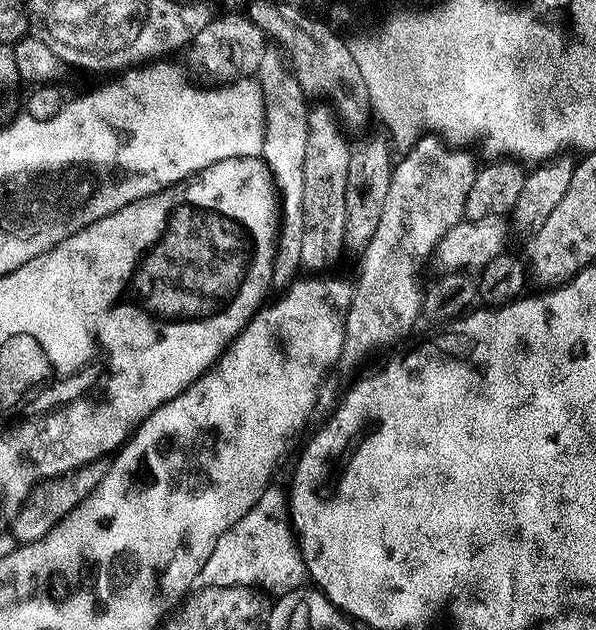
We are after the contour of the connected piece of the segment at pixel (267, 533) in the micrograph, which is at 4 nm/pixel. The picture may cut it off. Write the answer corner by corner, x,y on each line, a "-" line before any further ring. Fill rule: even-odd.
270,485
255,503
254,509
250,509
242,520
236,521
218,539
206,565
199,570
195,581
197,588
262,587
273,595
281,595
307,584
308,568
287,517
290,501
287,492
276,486

